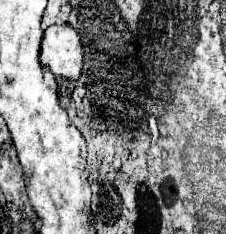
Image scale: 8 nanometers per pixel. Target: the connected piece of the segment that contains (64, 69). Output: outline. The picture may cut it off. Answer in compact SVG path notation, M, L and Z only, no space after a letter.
M69 23L51 25L45 29L39 59L55 77L77 81L85 61L83 37Z

